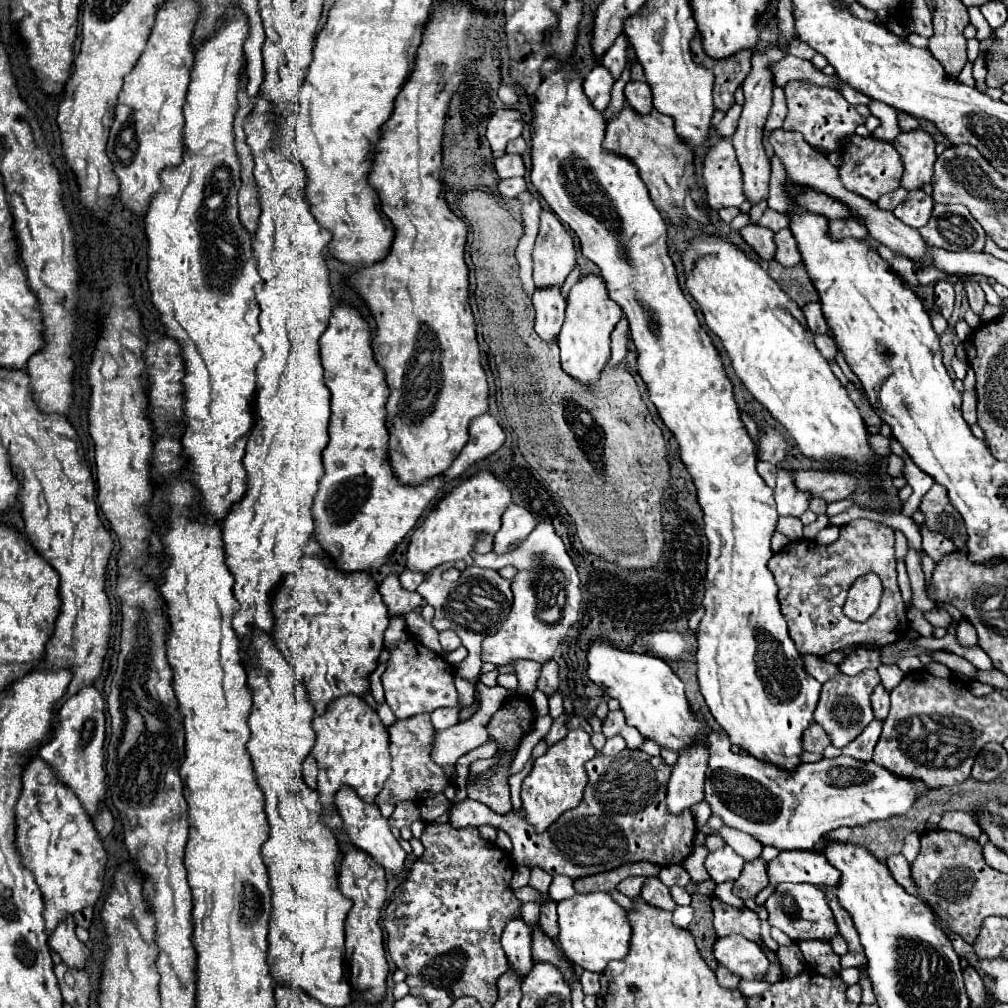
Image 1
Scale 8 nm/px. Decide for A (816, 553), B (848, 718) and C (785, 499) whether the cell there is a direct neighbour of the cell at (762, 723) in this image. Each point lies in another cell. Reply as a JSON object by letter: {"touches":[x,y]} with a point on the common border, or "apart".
{"A":{"touches":[780,608]},"B":{"touches":[816,702]},"C":{"touches":[775,503]}}

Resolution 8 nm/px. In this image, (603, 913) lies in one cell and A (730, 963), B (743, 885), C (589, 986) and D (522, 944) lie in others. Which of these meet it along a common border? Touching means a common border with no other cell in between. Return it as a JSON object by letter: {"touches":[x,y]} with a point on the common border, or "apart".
{"A":"apart","B":"apart","C":{"touches":[591,970]},"D":"apart"}

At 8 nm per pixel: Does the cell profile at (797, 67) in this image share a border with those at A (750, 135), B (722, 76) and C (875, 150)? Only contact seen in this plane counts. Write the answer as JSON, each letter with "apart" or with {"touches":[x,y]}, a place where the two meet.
{"A":{"touches":[769,69]},"B":"apart","C":"apart"}

